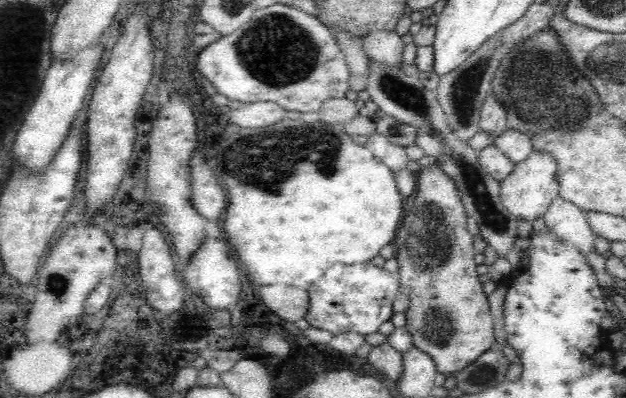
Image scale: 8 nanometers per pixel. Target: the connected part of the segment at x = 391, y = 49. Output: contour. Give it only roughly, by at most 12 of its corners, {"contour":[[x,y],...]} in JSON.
{"contour":[[395,31],[365,34],[370,59],[401,69],[405,44]]}

